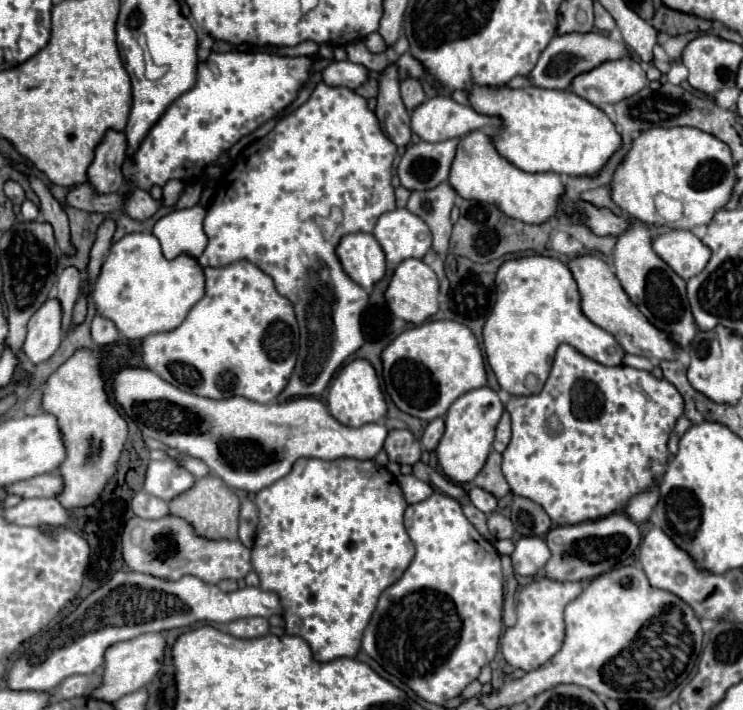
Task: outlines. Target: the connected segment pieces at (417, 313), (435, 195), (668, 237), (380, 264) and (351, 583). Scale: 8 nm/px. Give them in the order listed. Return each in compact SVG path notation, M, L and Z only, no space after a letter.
M406 259L396 267L396 271L392 275L392 281L390 281L388 291L386 291L386 301L388 301L390 311L396 317L400 317L408 323L420 325L438 311L438 289L440 289L438 287L438 277L424 261Z
M448 181L436 185L434 189L428 191L414 191L408 199L408 209L416 213L420 219L428 223L434 235L434 251L438 255L448 253L448 241L452 233L452 221L450 221L450 211L454 207L456 191Z
M682 229L660 231L654 237L652 245L654 245L654 251L684 281L698 275L710 259L710 249L692 231L682 231Z
M350 233L338 245L338 257L344 271L366 291L372 291L386 273L386 259L372 233Z
M298 459L296 467L284 479L278 479L276 483L260 489L254 497L254 503L258 507L258 527L256 527L254 547L252 547L252 567L260 577L260 589L272 591L278 595L282 611L284 611L282 615L284 615L284 623L286 623L286 633L306 639L312 647L316 661L334 661L338 657L354 657L360 649L362 633L376 609L380 593L386 587L390 587L392 583L396 583L396 579L400 579L400 575L406 571L406 567L414 555L414 543L408 539L408 533L402 523L402 515L404 515L404 509L408 507L408 503L404 501L404 495L402 495L400 485L396 483L396 477L392 477L388 473L388 469L378 465L376 461L336 459L336 461L328 463L328 461L320 461L320 459Z

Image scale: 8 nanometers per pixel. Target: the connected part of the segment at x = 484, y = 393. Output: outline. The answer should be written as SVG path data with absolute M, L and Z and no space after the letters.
M490 387L468 391L452 403L448 413L444 415L444 425L446 425L444 437L436 449L438 463L450 481L464 485L464 483L470 483L480 473L480 469L484 467L492 451L494 431L502 413L504 413L504 405L498 393Z

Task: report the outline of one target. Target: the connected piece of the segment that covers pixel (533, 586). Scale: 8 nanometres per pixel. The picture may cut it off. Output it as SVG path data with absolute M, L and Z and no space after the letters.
M542 579L542 581L532 581L524 585L518 593L516 599L516 615L518 621L514 627L506 629L502 637L502 653L506 661L512 667L524 669L524 671L534 671L536 667L544 665L548 659L552 659L562 643L564 643L564 607L580 595L582 583L578 581L552 581L552 579Z

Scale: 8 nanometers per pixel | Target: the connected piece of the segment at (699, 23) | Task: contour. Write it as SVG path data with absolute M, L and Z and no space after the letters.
M658 5L656 13L652 17L652 25L660 33L680 35L680 33L686 33L686 31L710 31L712 21L700 19L696 15L690 15L690 13L668 9L666 5Z

